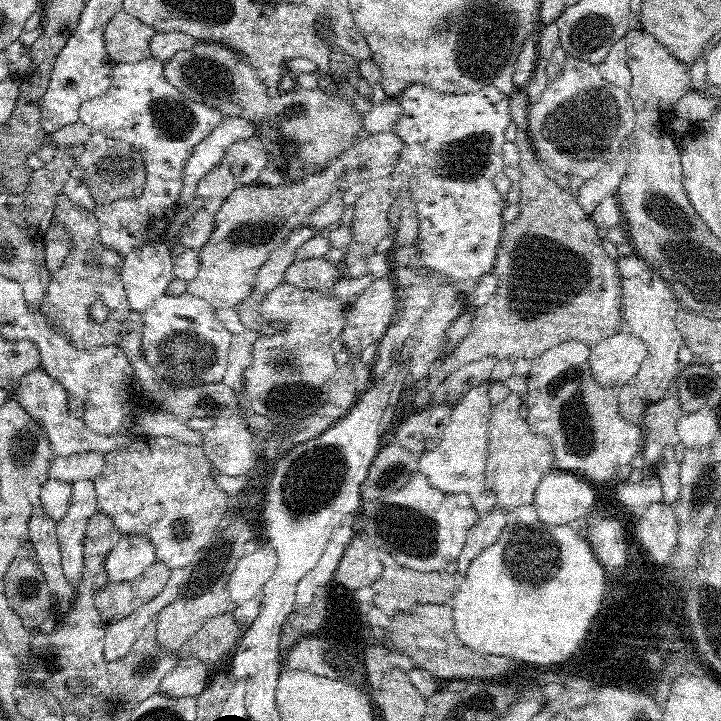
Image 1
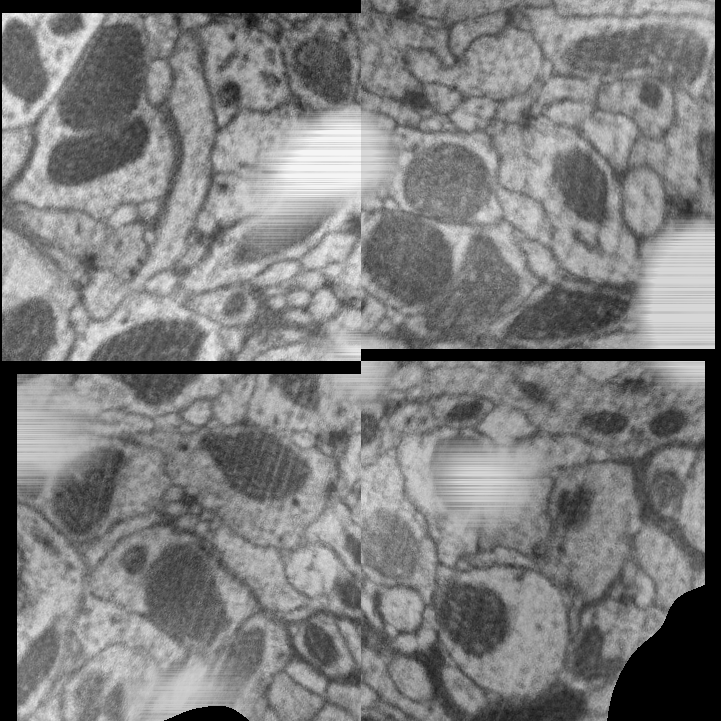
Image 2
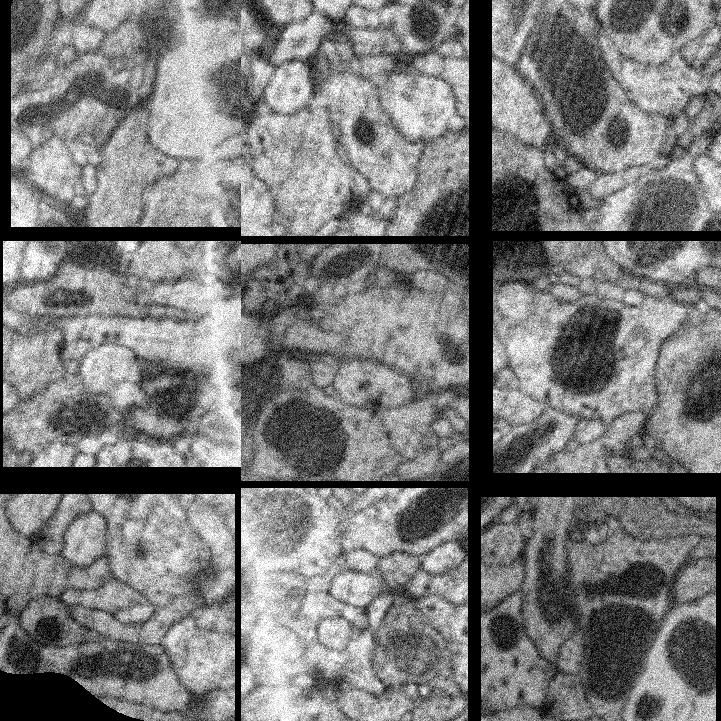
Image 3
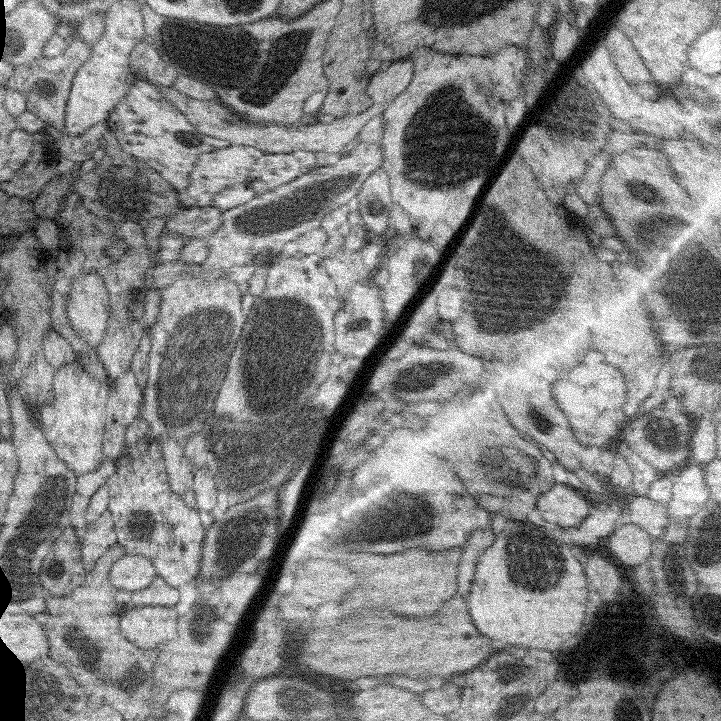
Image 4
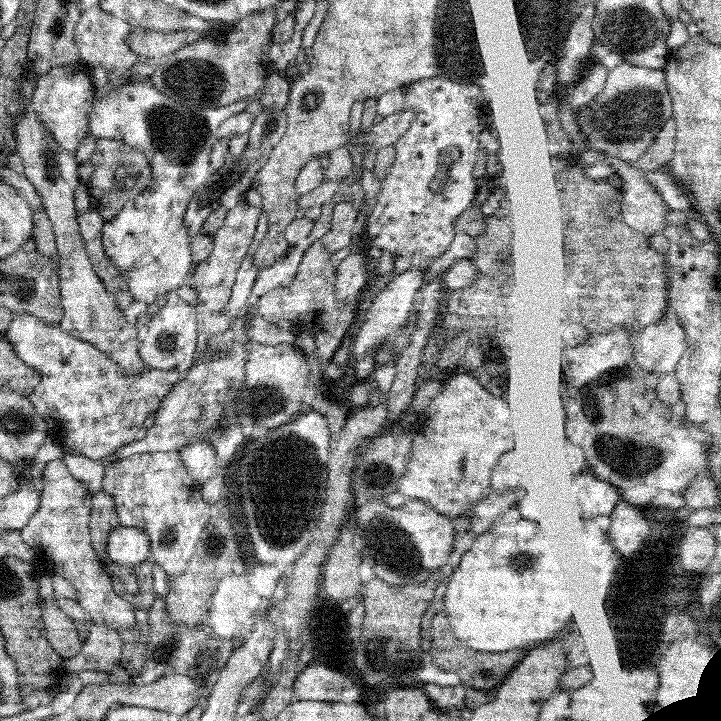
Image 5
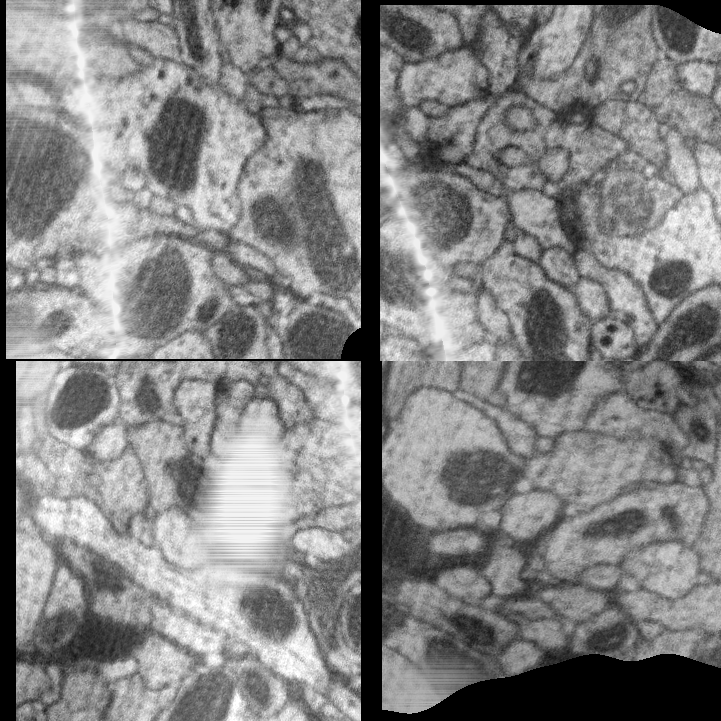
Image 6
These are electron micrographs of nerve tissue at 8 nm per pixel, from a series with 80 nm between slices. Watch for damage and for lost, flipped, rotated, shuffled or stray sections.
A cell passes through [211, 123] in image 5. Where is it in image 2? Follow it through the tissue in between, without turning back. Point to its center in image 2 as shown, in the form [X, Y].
[246, 66]

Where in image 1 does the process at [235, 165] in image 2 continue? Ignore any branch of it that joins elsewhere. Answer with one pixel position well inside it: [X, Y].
[203, 157]

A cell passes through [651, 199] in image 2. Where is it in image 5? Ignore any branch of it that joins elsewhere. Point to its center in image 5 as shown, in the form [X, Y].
[125, 546]

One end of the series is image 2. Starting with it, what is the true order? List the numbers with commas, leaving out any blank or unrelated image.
2, 4, 3, 6, 1, 5

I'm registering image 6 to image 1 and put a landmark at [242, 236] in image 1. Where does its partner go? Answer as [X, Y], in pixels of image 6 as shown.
[545, 315]

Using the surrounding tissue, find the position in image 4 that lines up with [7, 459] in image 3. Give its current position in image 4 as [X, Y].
[152, 664]

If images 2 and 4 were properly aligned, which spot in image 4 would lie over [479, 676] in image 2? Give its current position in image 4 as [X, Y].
[584, 591]

